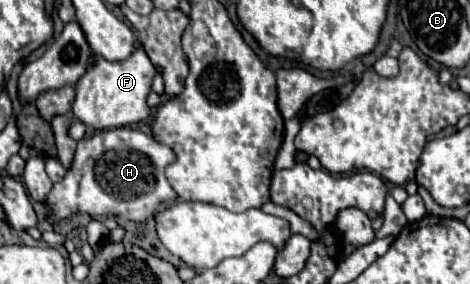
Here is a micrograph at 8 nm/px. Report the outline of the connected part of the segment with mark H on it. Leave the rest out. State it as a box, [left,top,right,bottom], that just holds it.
[43,128,177,226]

